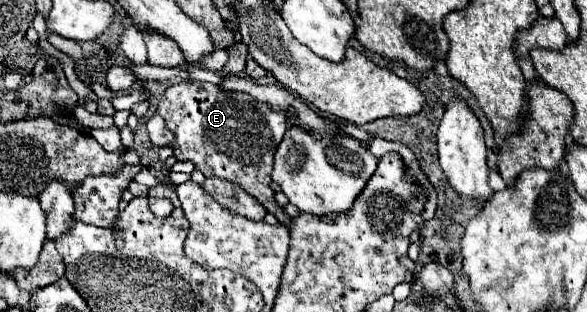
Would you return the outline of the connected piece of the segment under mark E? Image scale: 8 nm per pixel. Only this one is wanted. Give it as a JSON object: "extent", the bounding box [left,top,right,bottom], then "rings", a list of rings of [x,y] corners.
{"extent":[156,82,290,226],"rings":[[[182,82],[168,88],[156,112],[174,134],[168,146],[174,150],[176,160],[194,162],[204,176],[234,182],[274,214],[280,224],[288,226],[290,216],[276,204],[270,188],[272,158],[286,132],[286,114],[270,110],[270,106],[262,106],[262,102],[254,102],[250,94],[226,92],[210,82]]]}

